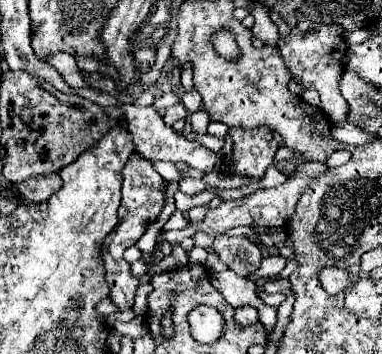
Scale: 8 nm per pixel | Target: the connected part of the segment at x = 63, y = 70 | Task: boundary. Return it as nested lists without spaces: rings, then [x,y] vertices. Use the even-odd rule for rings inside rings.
[[[54,53],[52,57],[46,59],[46,63],[50,63],[64,77],[64,81],[70,87],[86,87],[86,83],[82,81],[80,71],[78,71],[76,61],[74,61],[72,55],[68,55],[68,53]]]

